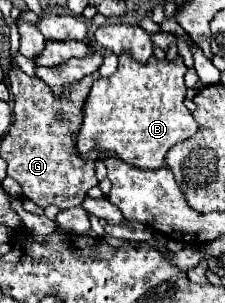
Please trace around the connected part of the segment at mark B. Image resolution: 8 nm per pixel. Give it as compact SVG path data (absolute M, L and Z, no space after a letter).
M120 54L118 70L110 78L96 80L86 98L78 150L114 152L118 160L140 170L164 168L168 150L198 130L196 120L184 106L184 74L186 66L180 56L174 62L152 56L146 64L140 64L130 54Z

